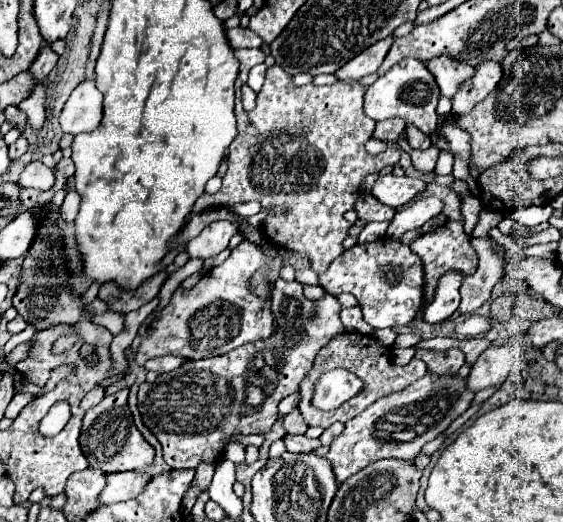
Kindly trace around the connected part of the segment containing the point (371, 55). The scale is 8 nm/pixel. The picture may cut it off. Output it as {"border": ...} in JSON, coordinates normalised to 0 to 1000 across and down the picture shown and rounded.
{"border":[[[693,69],[682,73],[682,77],[675,77],[675,80],[668,80],[664,88],[650,92],[650,96],[639,100],[632,111],[625,111],[622,119],[615,119],[615,126],[600,130],[593,146],[597,146],[600,153],[629,153],[629,157],[636,157],[636,153],[647,149],[647,146],[664,142],[664,138],[675,130],[682,107],[689,103],[696,80],[700,80],[700,77],[696,77]]]}

